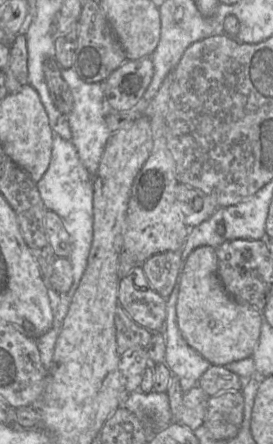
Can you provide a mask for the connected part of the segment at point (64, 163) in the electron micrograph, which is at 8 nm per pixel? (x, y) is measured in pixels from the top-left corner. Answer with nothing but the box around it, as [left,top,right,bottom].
[36,132,93,292]

